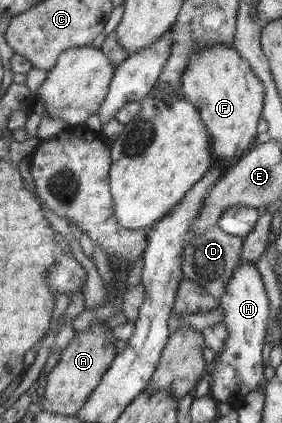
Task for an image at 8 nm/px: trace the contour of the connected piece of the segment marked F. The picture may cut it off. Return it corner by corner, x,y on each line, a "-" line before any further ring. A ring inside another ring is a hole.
213,43
195,51
181,78
180,90
181,96
197,107
208,130
215,160
229,165
255,144
265,87
234,47

